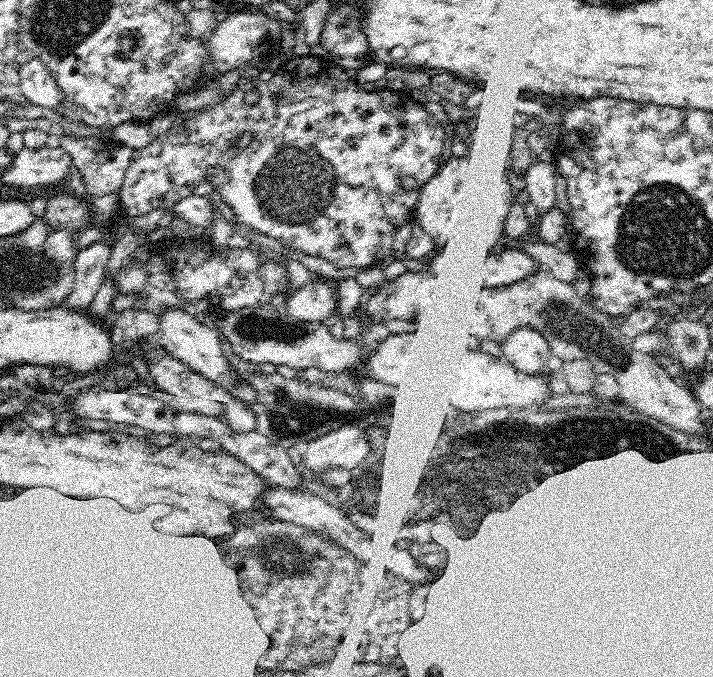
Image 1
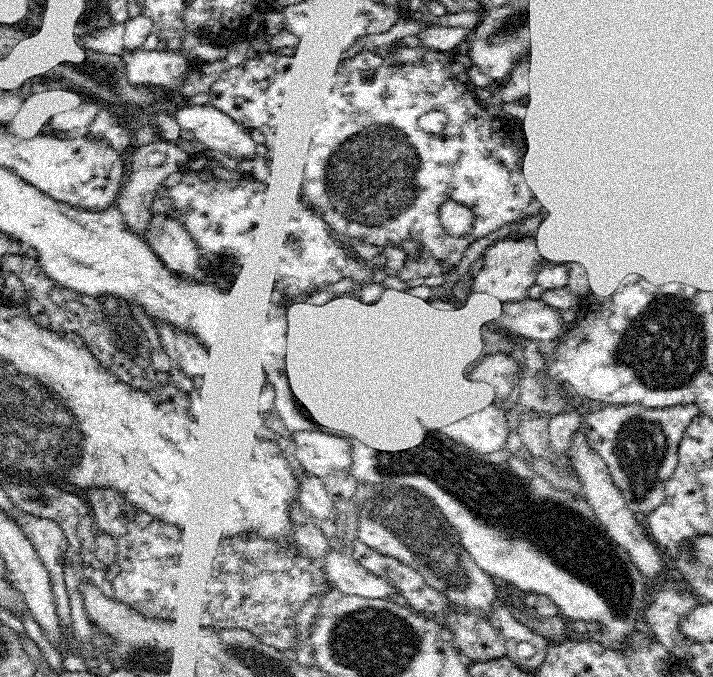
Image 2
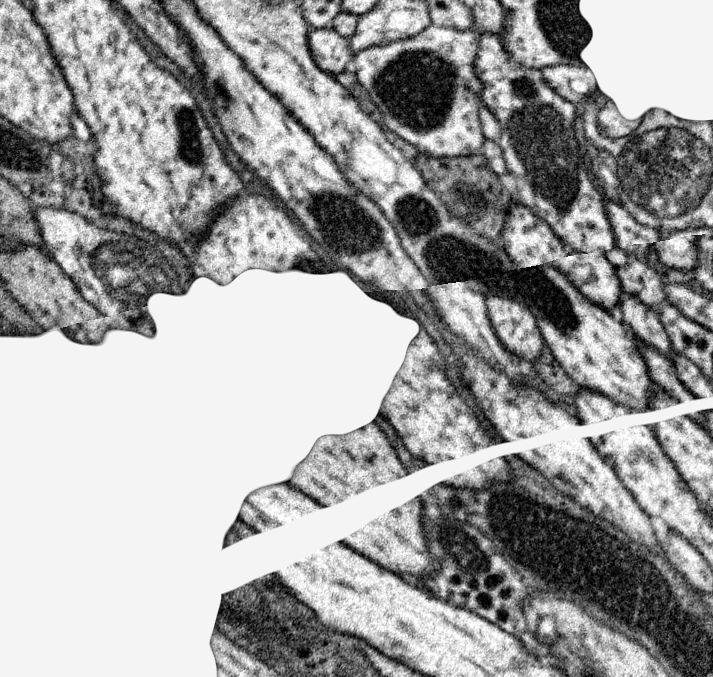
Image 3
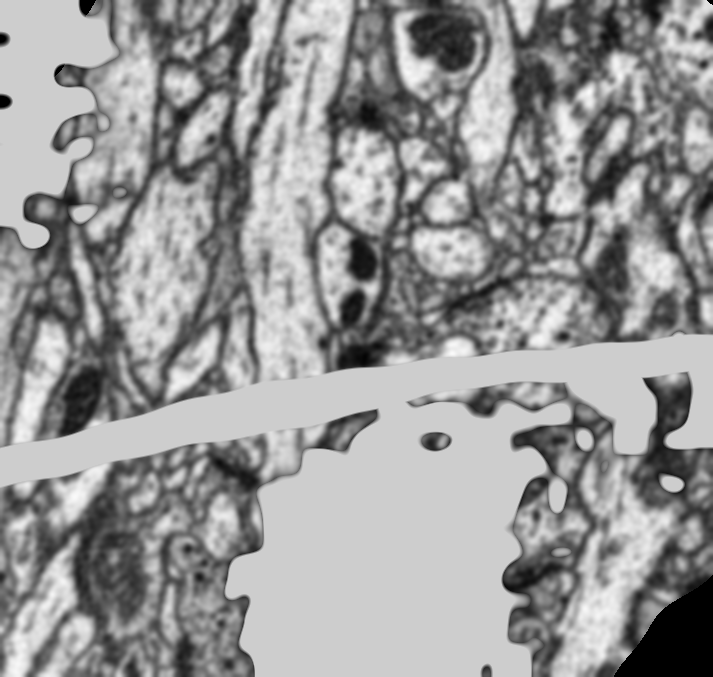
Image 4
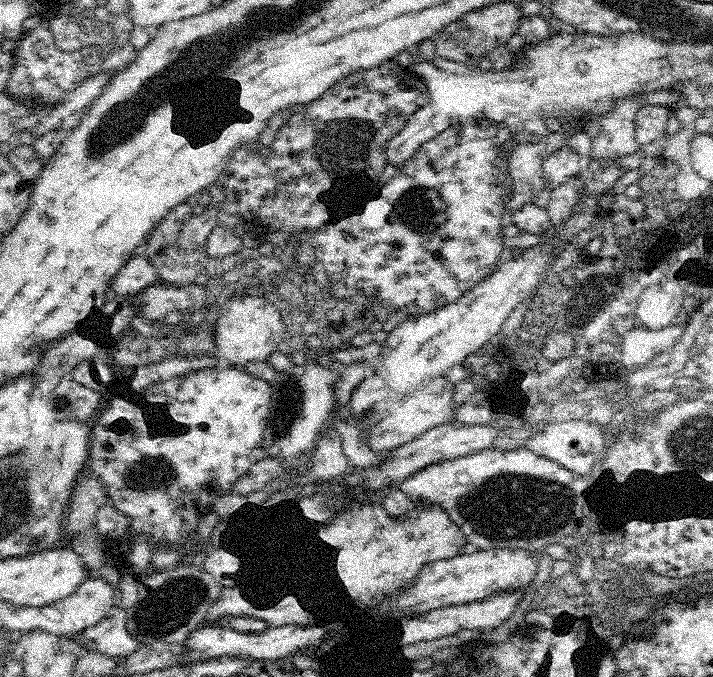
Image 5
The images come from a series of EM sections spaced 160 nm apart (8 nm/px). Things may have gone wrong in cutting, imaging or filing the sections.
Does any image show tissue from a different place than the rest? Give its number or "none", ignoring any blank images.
3

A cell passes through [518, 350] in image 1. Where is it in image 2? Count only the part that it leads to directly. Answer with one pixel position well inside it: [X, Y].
[495, 375]

